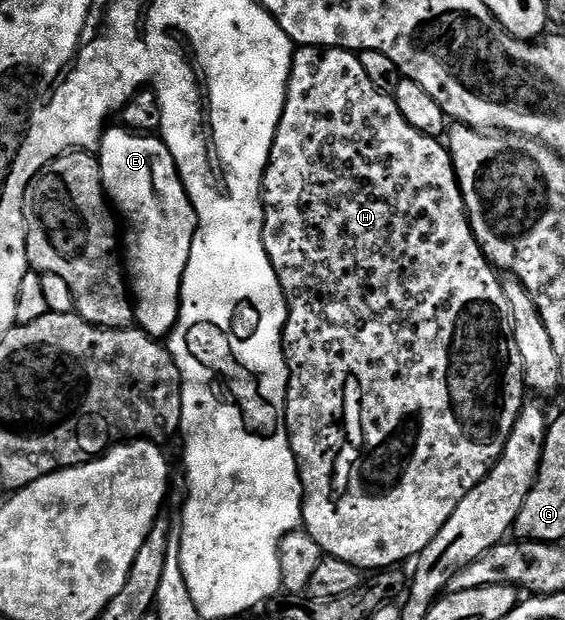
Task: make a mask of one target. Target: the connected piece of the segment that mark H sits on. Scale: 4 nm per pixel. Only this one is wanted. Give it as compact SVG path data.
M298 46L293 52L293 64L289 74L289 84L287 85L287 97L285 98L285 108L283 117L279 121L279 129L275 133L275 141L271 149L269 164L265 170L265 185L263 188L263 198L265 200L265 228L263 229L263 245L267 249L267 257L271 257L271 265L279 277L279 285L285 294L285 300L289 306L289 316L285 322L285 360L289 366L289 388L285 398L285 424L289 434L289 444L295 453L297 462L297 472L301 475L301 494L303 502L301 505L301 518L304 530L319 541L322 552L325 555L335 557L339 561L347 561L355 565L363 573L376 573L382 569L393 569L404 559L416 560L431 541L447 525L447 517L455 513L455 505L475 489L489 476L489 469L497 462L507 445L507 437L511 437L511 429L519 417L521 408L527 402L527 388L525 386L525 374L523 373L523 357L519 357L519 345L515 345L515 333L513 323L509 319L509 306L507 297L503 293L503 279L495 270L489 258L483 253L483 249L475 241L475 233L469 224L469 218L465 212L465 202L461 187L457 184L457 174L453 168L453 158L449 155L448 146L441 139L432 139L419 129L407 125L403 113L399 113L399 105L395 105L392 94L375 89L371 85L371 77L367 77L367 72L363 70L360 54L352 51L345 51L341 47L302 47Z

